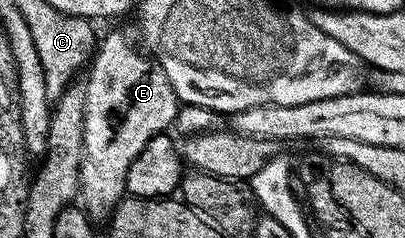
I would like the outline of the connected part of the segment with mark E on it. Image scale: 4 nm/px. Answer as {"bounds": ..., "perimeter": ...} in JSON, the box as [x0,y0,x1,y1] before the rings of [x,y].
{"bounds":[78,33,182,219],"perimeter":[[[108,33],[101,45],[99,42],[86,69],[84,154],[78,197],[93,219],[111,218],[113,209],[126,195],[130,165],[155,136],[171,130],[172,120],[182,110],[182,102],[176,98],[159,61],[137,49],[126,34]]]}

